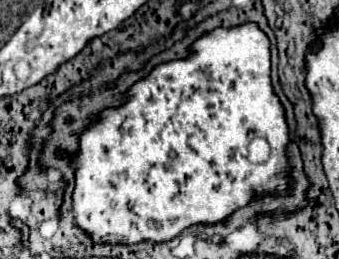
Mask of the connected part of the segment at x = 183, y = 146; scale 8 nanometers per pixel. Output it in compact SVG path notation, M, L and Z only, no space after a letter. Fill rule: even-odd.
M247 23L241 27L233 27L233 29L213 29L211 33L203 35L193 47L191 47L193 55L189 59L181 59L181 61L171 61L171 63L163 63L157 65L151 75L139 83L135 83L129 89L129 99L123 107L119 109L107 109L99 115L99 121L95 125L91 125L83 135L81 135L81 149L75 157L75 191L73 191L73 211L75 211L75 221L77 225L87 231L91 235L91 239L95 243L137 243L143 239L151 239L151 241L169 241L173 237L177 237L185 227L197 225L197 223L219 223L223 221L227 215L231 215L235 209L247 205L247 201L255 195L255 193L265 193L265 191L285 191L287 185L287 157L285 157L285 145L287 145L287 123L283 117L283 107L279 105L279 99L273 93L271 87L271 63L269 63L269 39L265 37L265 33L261 33L257 29L257 25ZM255 137L263 137L269 141L271 147L271 155L267 163L255 165L251 161L247 161L247 145L255 139Z

